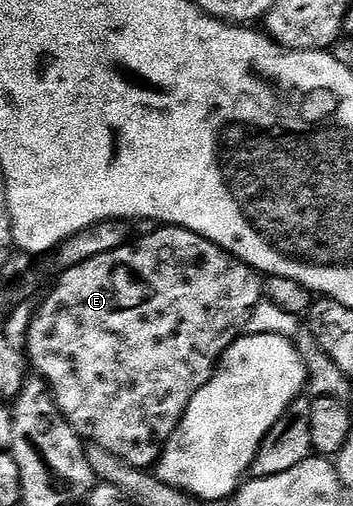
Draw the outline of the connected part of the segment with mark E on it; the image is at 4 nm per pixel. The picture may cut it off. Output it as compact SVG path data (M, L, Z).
M162 225L154 230L157 230L154 234L139 239L137 243L134 241L132 244L120 246L117 250L95 256L91 260L83 260L83 264L75 264L75 268L60 275L56 279L57 287L42 300L41 307L38 308L37 315L29 326L29 335L25 338L26 347L24 346L28 365L32 369L33 366L37 369L34 370L36 377L45 379L59 412L71 424L74 432L86 443L103 448L127 465L144 471L156 467L160 462L161 452L181 422L181 417L185 415L187 404L191 404L195 392L199 392L199 388L207 384L207 380L217 369L217 363L225 354L225 349L248 331L250 322L255 318L253 309L263 302L262 279L252 266L241 262L234 254L227 253L211 240L195 232L184 230L182 226Z

